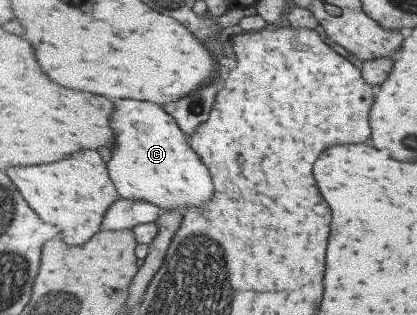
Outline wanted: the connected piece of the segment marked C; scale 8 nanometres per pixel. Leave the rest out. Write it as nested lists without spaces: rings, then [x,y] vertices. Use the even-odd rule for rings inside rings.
[[[117,100],[113,124],[119,138],[109,168],[122,198],[153,202],[159,204],[163,212],[179,210],[183,215],[191,208],[201,208],[213,198],[215,184],[207,166],[197,156],[189,136],[178,126],[175,117],[159,104]]]

